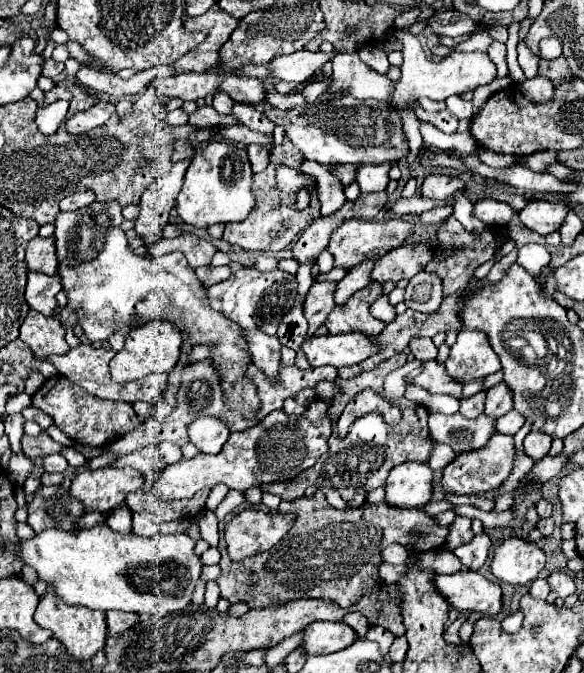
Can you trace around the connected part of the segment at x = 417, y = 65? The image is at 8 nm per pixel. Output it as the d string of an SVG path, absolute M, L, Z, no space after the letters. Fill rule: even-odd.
M394 29L394 35L402 41L404 49L404 63L402 63L402 79L396 83L394 97L390 99L390 105L394 105L400 113L402 111L412 111L406 101L418 99L418 97L428 97L428 99L448 99L450 95L462 95L466 91L474 91L476 87L490 85L496 79L496 65L488 57L488 53L482 51L472 51L472 53L450 53L446 59L440 63L434 63L426 57L422 51L418 39L404 29Z

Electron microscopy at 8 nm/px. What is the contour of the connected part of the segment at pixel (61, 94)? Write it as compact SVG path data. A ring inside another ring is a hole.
M62 81L62 83L58 83L54 89L46 91L46 101L44 101L44 105L50 105L50 103L54 103L54 101L58 101L58 99L66 99L66 101L70 103L68 115L78 113L78 111L82 111L82 109L88 109L88 107L92 107L92 105L98 101L98 97L96 97L94 93L88 93L86 89L82 89L80 85L76 85L76 83L72 83L72 81Z

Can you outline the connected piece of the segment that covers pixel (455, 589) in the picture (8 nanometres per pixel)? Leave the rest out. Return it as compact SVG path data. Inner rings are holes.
M458 571L434 579L438 591L458 611L478 611L496 617L502 611L502 589L478 571Z

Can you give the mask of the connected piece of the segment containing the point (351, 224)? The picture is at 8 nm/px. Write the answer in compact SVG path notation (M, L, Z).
M350 219L340 229L336 229L332 233L328 251L334 255L334 267L344 267L346 271L350 271L354 265L358 265L366 259L382 257L382 255L390 253L392 249L404 245L408 241L408 237L414 235L414 229L416 229L414 223L402 221L402 219L388 219L388 221L356 221L356 219Z

